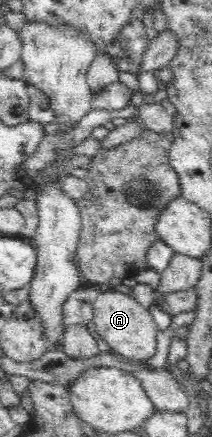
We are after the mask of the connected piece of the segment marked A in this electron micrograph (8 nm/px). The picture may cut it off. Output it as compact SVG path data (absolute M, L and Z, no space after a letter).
M103 292L95 302L94 316L98 334L121 356L145 360L155 354L159 346L158 327L148 308L139 304L135 298L121 292Z

